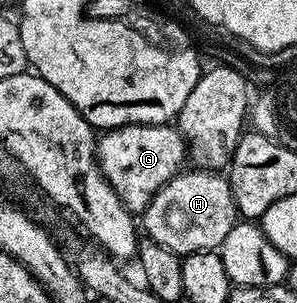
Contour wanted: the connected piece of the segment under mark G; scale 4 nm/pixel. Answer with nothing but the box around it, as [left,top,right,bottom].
[96,124,188,214]

